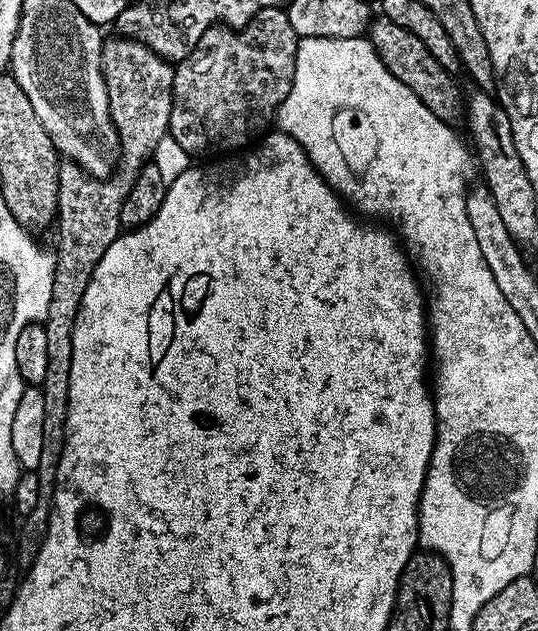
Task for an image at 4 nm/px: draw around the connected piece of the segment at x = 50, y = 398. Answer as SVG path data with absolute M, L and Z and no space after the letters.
M122 36L106 39L101 48L101 67L108 90L109 112L117 126L121 146L117 165L110 178L90 175L73 161L62 161L59 168L59 199L57 201L57 248L53 271L52 298L43 321L47 334L47 367L44 382L39 386L44 394L46 414L43 421L42 457L36 474L39 478L38 501L31 514L22 519L17 538L17 560L23 568L33 564L49 529L50 510L55 494L54 482L58 474L59 458L65 445L70 382L73 374L74 324L87 283L91 280L99 258L108 246L120 239L123 225L123 202L136 182L138 172L155 154L157 145L169 133L173 105L174 67L149 47L137 40Z

